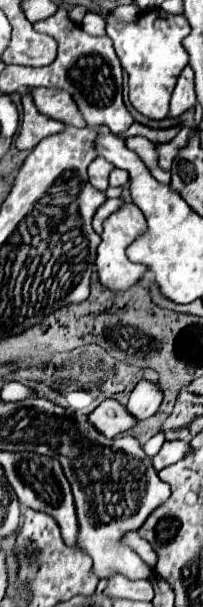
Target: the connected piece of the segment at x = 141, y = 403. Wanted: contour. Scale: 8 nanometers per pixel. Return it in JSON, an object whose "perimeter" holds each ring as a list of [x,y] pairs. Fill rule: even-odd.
{"perimeter":[[[141,380],[141,382],[137,382],[135,390],[131,392],[127,410],[137,420],[145,420],[159,410],[161,402],[163,402],[163,390],[159,388],[159,384],[151,382],[151,380]]]}

